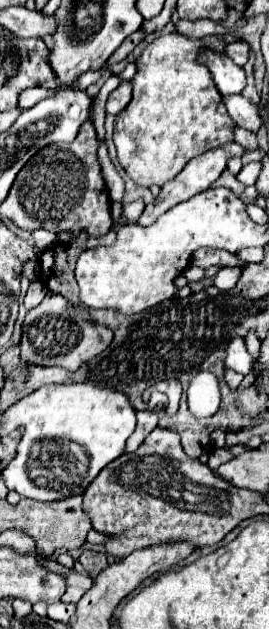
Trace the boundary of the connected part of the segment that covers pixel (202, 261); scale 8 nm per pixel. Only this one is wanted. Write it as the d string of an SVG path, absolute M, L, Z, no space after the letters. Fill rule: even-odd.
M201 248L194 252L191 260L192 265L206 269L210 266L239 266L247 263L240 260L236 255L225 250Z

